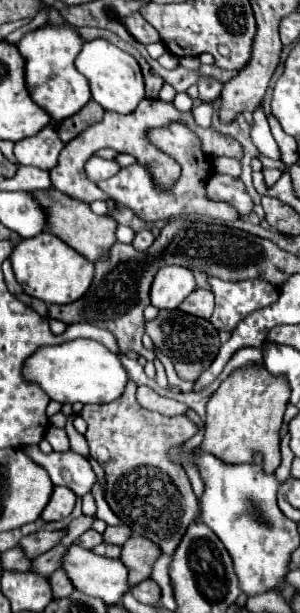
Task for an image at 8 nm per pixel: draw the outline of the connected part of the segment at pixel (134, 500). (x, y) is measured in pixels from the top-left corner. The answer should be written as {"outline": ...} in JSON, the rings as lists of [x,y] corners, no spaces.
{"outline":[[[128,382],[124,394],[110,404],[86,404],[80,410],[80,416],[88,424],[88,430],[84,436],[90,446],[90,456],[96,458],[106,472],[108,506],[136,536],[144,536],[144,538],[152,540],[164,554],[172,556],[174,550],[178,548],[182,536],[186,534],[186,528],[194,522],[194,518],[198,514],[198,500],[192,492],[192,486],[190,486],[190,480],[188,480],[184,468],[178,462],[174,462],[168,456],[168,452],[170,452],[170,448],[180,446],[186,440],[190,440],[198,432],[198,424],[186,416],[168,418],[158,412],[144,410],[136,400],[134,382]]]}

